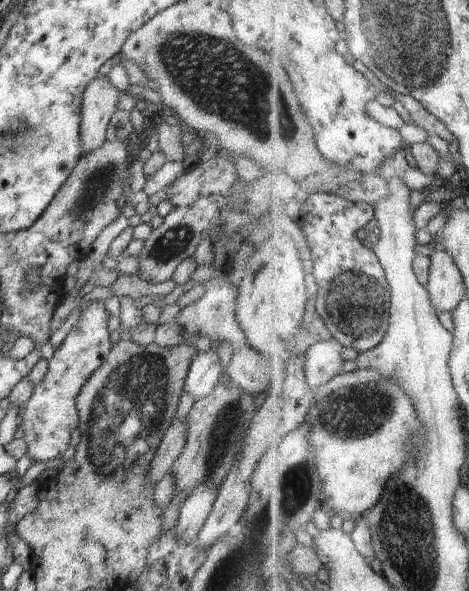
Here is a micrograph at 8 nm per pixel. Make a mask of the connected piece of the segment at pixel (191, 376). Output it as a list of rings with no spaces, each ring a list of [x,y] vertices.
[[[214,345],[205,352],[197,351],[189,364],[183,391],[195,401],[208,396],[219,383],[223,370]]]

